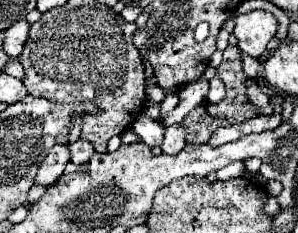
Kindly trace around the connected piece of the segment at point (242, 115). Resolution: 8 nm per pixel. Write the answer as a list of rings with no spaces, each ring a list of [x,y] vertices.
[[[227,47],[223,51],[223,61],[221,65],[217,67],[217,77],[225,83],[226,95],[221,103],[217,105],[211,105],[211,103],[201,103],[193,113],[189,113],[181,125],[185,127],[187,131],[187,143],[207,143],[211,133],[217,129],[217,127],[223,127],[223,125],[233,125],[233,123],[241,123],[245,119],[251,119],[251,117],[257,117],[258,112],[254,106],[250,104],[246,94],[246,81],[247,77],[243,75],[243,69],[241,69],[241,51],[237,47]]]

